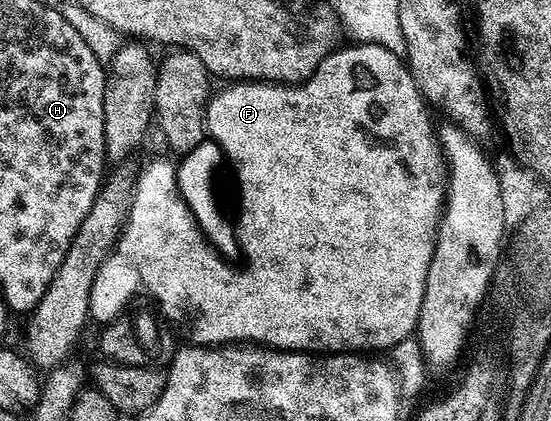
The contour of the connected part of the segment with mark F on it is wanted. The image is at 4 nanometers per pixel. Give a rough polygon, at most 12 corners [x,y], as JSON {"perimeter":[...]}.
{"perimeter":[[397,53],[236,82],[235,272],[174,164],[90,286],[196,346],[416,331],[449,179]]}

